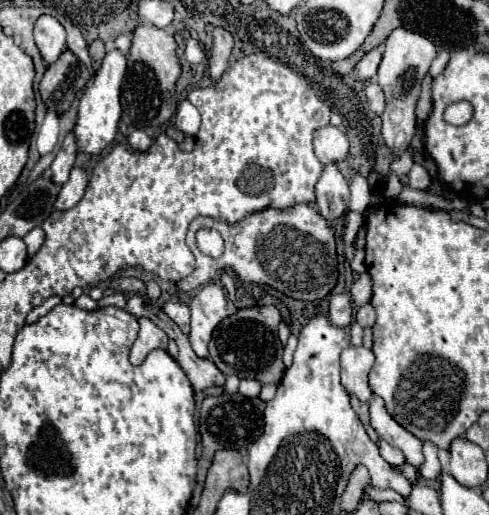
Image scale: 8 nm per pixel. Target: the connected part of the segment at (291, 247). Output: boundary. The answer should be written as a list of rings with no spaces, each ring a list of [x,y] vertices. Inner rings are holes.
[[[300,203],[288,209],[264,209],[244,217],[240,223],[226,225],[210,217],[198,217],[190,223],[186,243],[196,255],[196,269],[192,275],[182,279],[178,287],[190,291],[208,283],[224,267],[234,269],[242,281],[266,283],[292,299],[300,301],[318,301],[332,293],[338,283],[338,259],[336,259],[336,237],[334,229],[316,213],[314,207]],[[200,229],[216,229],[226,241],[224,255],[214,259],[204,255],[196,245],[196,233]]]

